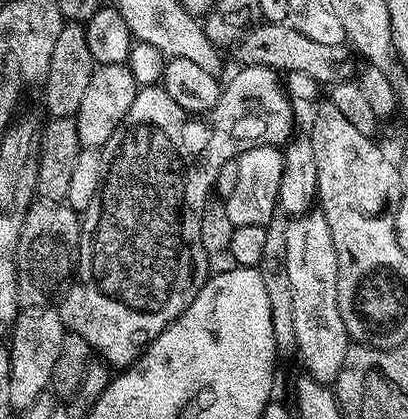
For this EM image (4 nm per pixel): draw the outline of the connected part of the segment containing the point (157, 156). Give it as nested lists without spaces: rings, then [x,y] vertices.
[[[262,65],[244,66],[239,71],[232,84],[240,88],[240,96],[228,90],[220,94],[220,104],[224,106],[240,100],[237,120],[232,116],[213,115],[213,120],[207,124],[204,121],[207,119],[182,110],[162,86],[141,87],[118,130],[114,130],[104,147],[99,149],[102,171],[98,207],[83,213],[80,222],[80,250],[74,279],[66,288],[67,315],[76,316],[75,332],[86,338],[89,349],[95,355],[97,352],[100,355],[97,357],[113,369],[123,370],[129,364],[135,364],[154,338],[158,338],[158,334],[194,302],[198,290],[202,290],[208,281],[208,253],[203,250],[199,224],[201,211],[208,207],[216,187],[218,170],[228,160],[237,159],[241,152],[263,144],[284,146],[294,135],[294,104],[285,85],[276,81],[277,73]]]

